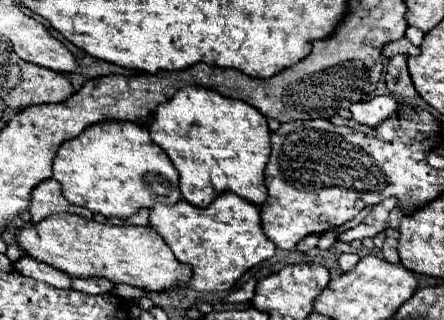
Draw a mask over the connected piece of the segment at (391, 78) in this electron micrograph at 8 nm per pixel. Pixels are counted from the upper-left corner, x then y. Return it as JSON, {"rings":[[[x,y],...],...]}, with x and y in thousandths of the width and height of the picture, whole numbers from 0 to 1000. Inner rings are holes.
{"rings":[[[908,169],[876,181],[867,256],[872,256],[872,275],[881,281],[881,300],[890,300],[899,313],[944,306],[944,294],[930,269],[930,250],[921,238],[921,219],[917,219],[917,175],[908,175]]]}

